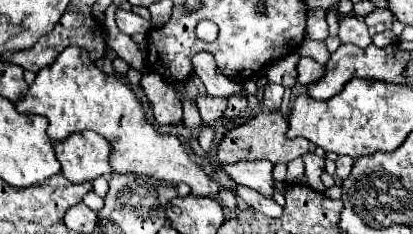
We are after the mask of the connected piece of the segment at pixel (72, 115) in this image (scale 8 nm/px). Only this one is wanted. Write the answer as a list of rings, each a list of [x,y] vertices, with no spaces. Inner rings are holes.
[[[66,47],[50,67],[44,67],[28,93],[16,103],[22,113],[42,115],[48,119],[48,137],[64,141],[68,135],[84,129],[100,133],[112,147],[110,165],[116,173],[136,173],[160,179],[164,183],[186,183],[196,197],[216,197],[222,187],[196,161],[190,159],[186,147],[170,133],[158,133],[146,119],[144,107],[132,89],[116,75],[106,75],[90,59],[82,47]]]

